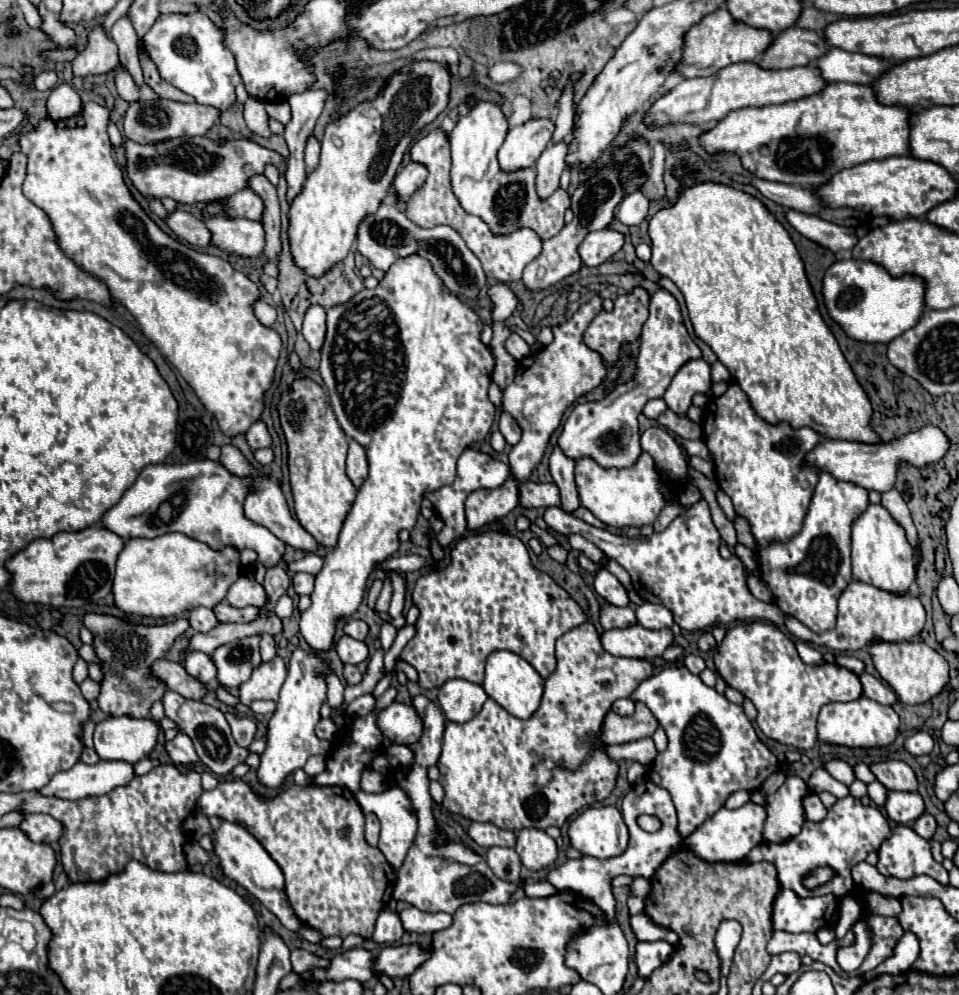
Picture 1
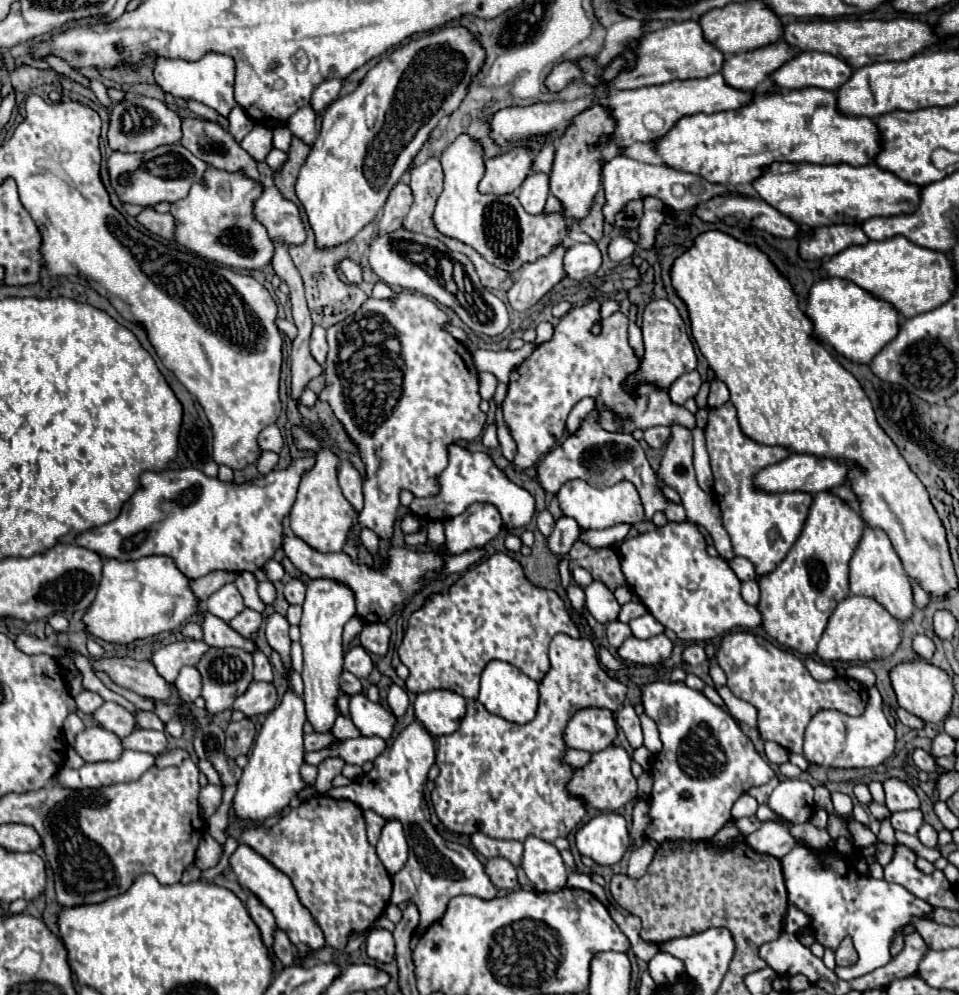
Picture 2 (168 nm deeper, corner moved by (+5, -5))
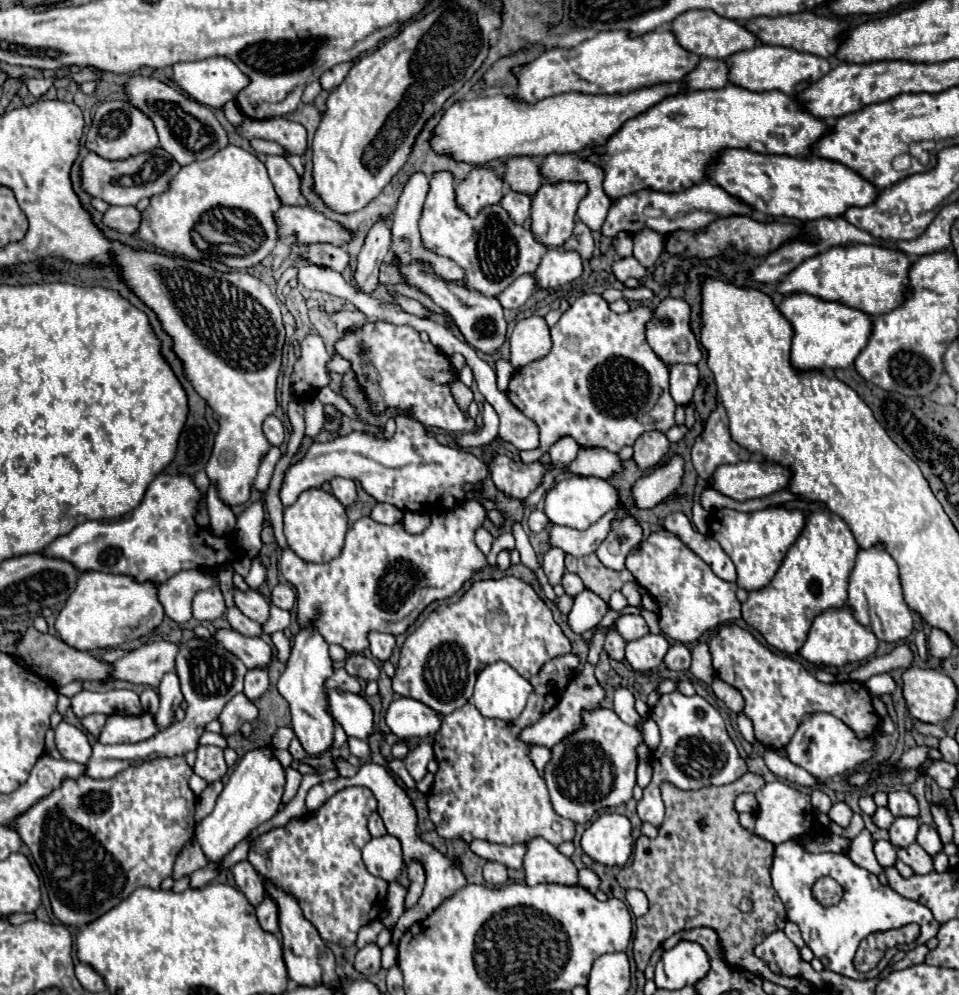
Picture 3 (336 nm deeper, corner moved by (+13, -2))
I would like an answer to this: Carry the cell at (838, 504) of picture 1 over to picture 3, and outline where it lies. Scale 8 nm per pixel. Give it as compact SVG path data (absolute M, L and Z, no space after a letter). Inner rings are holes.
M814 511L796 543L790 547L782 567L768 587L752 591L742 603L742 619L762 633L774 649L796 653L808 637L810 623L826 609L840 609L848 601L848 577L854 569L858 543L848 525L834 513Z

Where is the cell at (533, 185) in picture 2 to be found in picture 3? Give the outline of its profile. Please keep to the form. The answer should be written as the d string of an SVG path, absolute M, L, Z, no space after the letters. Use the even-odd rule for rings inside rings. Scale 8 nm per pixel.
M508 191L502 197L500 205L508 211L512 221L516 221L516 225L524 225L524 221L530 217L530 197L524 195L524 193Z

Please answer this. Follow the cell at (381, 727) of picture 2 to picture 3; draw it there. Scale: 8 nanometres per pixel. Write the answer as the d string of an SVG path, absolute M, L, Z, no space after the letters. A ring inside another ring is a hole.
M340 689L326 691L328 713L346 731L348 737L366 739L372 733L372 707L362 695Z

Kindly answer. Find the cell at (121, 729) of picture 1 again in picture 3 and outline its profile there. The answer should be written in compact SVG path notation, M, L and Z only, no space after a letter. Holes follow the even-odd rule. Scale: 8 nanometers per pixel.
M62 721L54 729L54 741L56 741L56 749L66 761L86 763L88 757L92 755L92 747L88 743L86 733L82 729L76 729L74 725L68 725L66 721Z

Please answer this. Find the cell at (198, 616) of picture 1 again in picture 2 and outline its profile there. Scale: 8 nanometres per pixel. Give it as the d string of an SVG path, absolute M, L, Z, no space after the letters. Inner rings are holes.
M208 610L204 612L202 632L204 632L204 642L208 646L218 646L218 648L236 646L236 648L242 648L242 650L248 650L248 652L256 652L258 650L256 644L252 644L250 640L246 640L244 636L234 632L224 620L212 616Z

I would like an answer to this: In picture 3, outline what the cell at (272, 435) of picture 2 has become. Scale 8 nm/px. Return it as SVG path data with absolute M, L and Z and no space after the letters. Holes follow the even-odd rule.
M270 415L264 421L264 433L266 433L266 437L268 437L268 441L272 445L282 445L282 441L284 441L284 427L282 427L282 421L276 415Z

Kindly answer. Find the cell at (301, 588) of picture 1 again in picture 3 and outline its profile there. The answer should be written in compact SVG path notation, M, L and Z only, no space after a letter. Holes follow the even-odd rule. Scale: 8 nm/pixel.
M280 583L280 585L276 585L276 587L272 589L270 603L276 605L276 607L280 607L280 609L290 611L290 609L294 607L294 603L296 603L296 595L294 595L294 591L292 591L288 585L282 585L282 583Z

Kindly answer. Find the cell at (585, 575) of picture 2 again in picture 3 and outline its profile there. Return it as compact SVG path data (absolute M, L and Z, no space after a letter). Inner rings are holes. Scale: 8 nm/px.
M564 573L564 577L562 577L562 587L564 587L566 595L570 595L570 597L576 597L578 593L584 591L584 583L582 583L580 577L576 577L574 573Z

